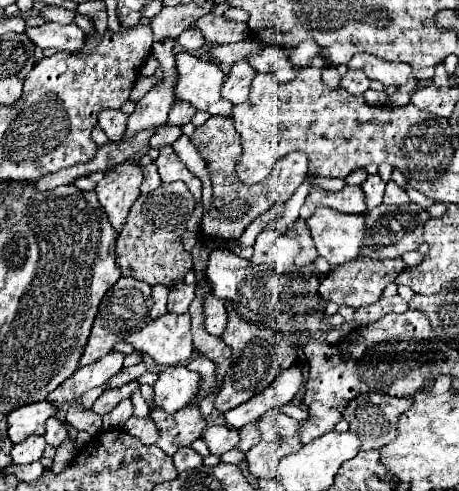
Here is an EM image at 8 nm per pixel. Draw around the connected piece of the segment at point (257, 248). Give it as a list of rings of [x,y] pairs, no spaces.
[[[262,231],[254,243],[254,255],[250,259],[252,265],[268,263],[268,265],[292,265],[294,257],[300,253],[300,243],[294,237]]]

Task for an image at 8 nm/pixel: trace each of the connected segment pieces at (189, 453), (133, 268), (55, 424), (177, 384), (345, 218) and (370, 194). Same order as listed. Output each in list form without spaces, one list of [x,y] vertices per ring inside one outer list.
[[[182,447],[174,453],[174,465],[178,471],[188,471],[202,465],[202,455],[198,455],[192,447]]]
[[[182,181],[162,183],[156,191],[140,195],[126,217],[126,225],[122,227],[116,245],[118,267],[122,271],[122,277],[146,281],[152,287],[178,285],[192,269],[192,255],[182,245],[182,233],[186,231],[186,221],[190,219],[192,211],[194,197],[190,197],[190,189],[186,189]]]
[[[50,417],[50,421],[46,421],[46,433],[44,433],[44,437],[46,437],[48,445],[58,447],[66,439],[66,435],[68,433],[64,431],[64,427],[62,427],[62,423],[60,423],[58,417]]]
[[[174,365],[160,373],[154,385],[154,405],[162,407],[166,413],[176,413],[190,403],[194,389],[198,389],[198,373],[186,369],[186,365]]]
[[[318,207],[306,219],[318,255],[330,265],[346,263],[358,257],[366,233],[363,214],[338,213],[328,207]]]
[[[368,175],[368,179],[362,183],[362,191],[366,193],[366,211],[374,209],[382,203],[384,181],[380,179],[380,175]]]

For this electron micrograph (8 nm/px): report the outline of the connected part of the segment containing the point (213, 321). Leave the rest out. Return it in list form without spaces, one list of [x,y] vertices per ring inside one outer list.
[[[206,297],[204,301],[204,313],[206,313],[206,321],[204,327],[210,335],[222,337],[224,329],[226,329],[226,309],[224,309],[224,301],[218,297]]]

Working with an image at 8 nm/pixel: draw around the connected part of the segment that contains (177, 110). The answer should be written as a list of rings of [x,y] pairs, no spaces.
[[[176,101],[176,103],[172,105],[172,109],[170,109],[168,123],[170,123],[170,125],[178,125],[178,127],[182,127],[182,125],[186,125],[186,123],[192,121],[194,113],[196,113],[196,109],[194,109],[190,103]]]

